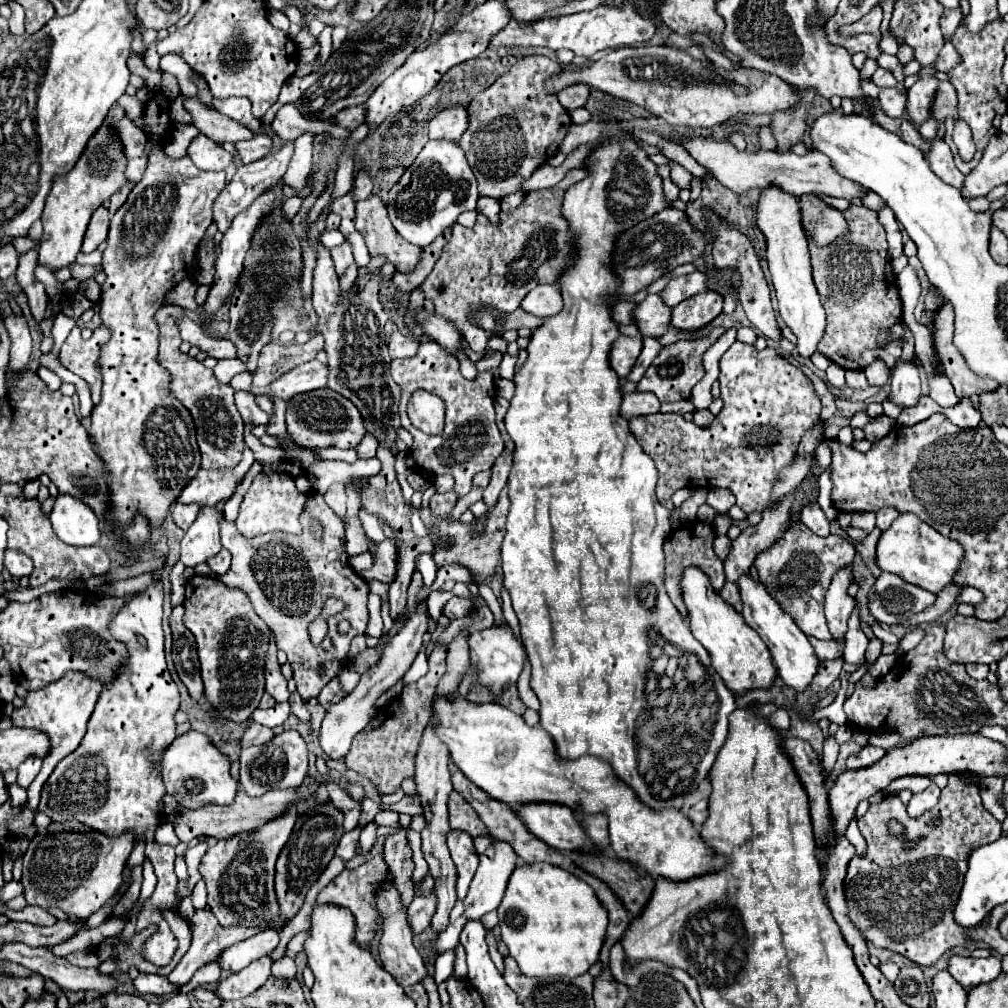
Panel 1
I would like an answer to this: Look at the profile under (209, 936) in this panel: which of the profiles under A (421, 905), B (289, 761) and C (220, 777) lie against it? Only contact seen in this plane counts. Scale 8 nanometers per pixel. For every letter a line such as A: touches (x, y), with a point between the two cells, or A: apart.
A: apart
B: apart
C: apart

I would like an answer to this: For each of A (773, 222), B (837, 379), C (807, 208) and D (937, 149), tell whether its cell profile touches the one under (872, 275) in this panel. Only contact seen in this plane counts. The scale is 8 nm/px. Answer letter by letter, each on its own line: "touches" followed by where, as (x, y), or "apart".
A: touches (817, 293)
B: touches (838, 365)
C: touches (834, 239)
D: apart

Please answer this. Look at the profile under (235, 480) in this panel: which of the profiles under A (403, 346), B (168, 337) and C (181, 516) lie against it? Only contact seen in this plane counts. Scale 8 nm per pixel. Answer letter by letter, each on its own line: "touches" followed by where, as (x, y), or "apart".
A: apart
B: touches (225, 469)
C: touches (189, 502)

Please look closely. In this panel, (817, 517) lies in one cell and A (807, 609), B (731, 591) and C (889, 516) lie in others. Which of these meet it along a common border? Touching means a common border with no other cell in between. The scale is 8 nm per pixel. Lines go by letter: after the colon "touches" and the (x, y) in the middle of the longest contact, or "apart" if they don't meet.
A: touches (818, 535)
B: apart
C: apart

